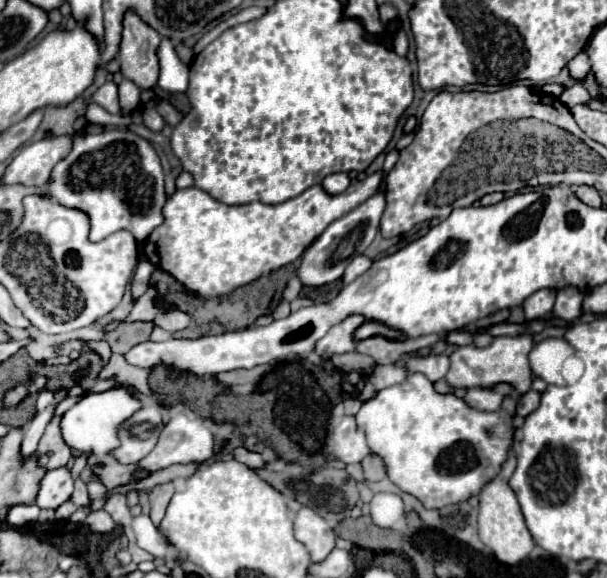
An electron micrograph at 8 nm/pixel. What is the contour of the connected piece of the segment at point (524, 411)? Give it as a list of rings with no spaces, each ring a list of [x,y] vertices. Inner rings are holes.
[[[533,389],[527,391],[517,403],[517,415],[527,417],[531,411],[535,411],[539,407],[539,399],[541,399],[541,395],[537,391],[533,391]]]

